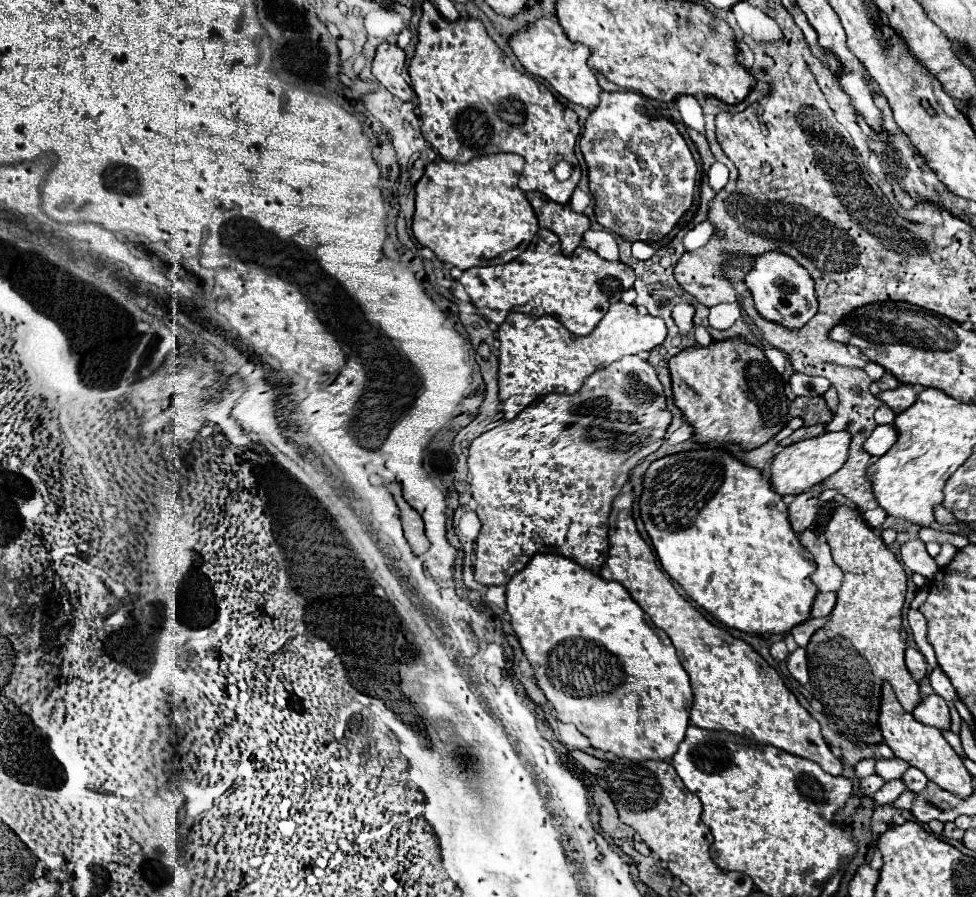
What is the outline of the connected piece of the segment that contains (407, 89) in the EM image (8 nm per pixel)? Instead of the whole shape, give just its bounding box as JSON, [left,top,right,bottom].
[372,43,412,101]

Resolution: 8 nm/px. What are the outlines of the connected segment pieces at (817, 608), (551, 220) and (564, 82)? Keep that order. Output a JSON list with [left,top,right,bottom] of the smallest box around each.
[[810,593,836,617],[526,193,590,255],[508,17,602,109]]

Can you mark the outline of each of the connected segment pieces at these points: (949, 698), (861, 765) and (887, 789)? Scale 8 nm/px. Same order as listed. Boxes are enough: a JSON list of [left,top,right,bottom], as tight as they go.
[[930,667,958,705],[853,759,876,779],[872,779,906,805]]

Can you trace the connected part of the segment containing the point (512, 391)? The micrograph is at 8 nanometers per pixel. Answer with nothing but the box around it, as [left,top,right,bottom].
[498,303,666,419]

